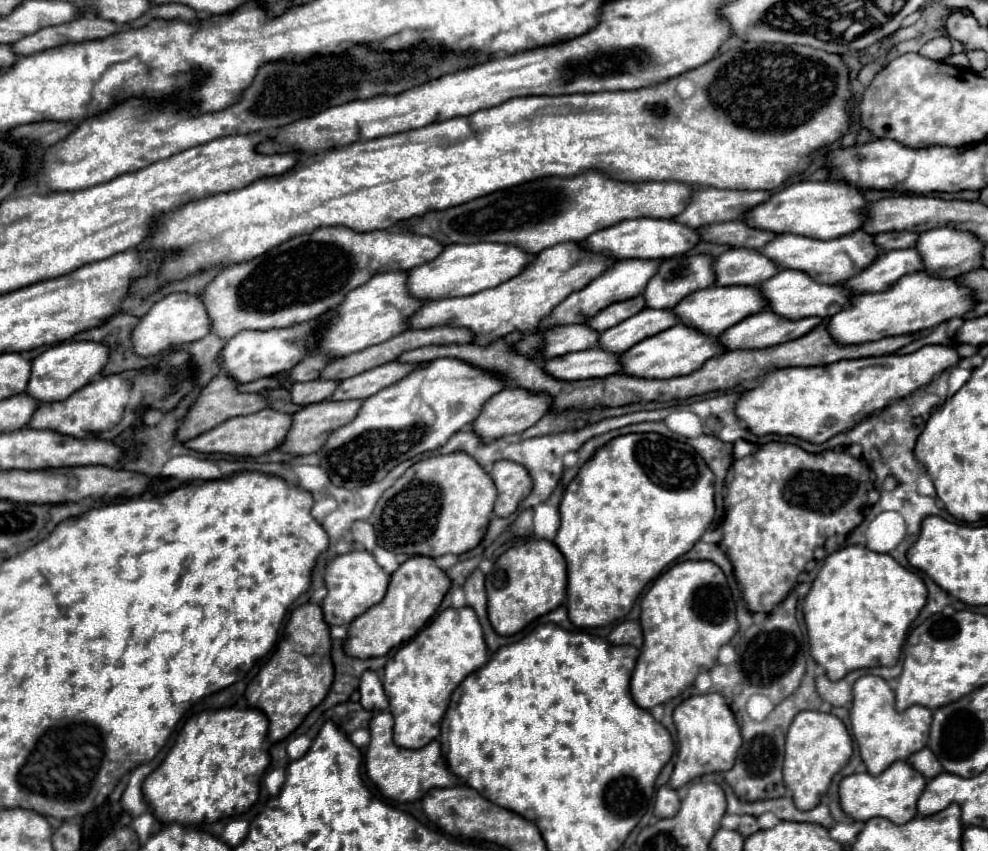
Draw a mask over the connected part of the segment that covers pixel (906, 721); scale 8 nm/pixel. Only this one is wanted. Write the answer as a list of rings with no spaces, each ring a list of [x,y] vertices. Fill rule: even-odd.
[[[862,676],[854,682],[854,700],[850,708],[852,734],[856,738],[862,762],[868,768],[868,774],[876,776],[884,772],[894,760],[906,760],[914,752],[922,750],[928,742],[932,712],[924,706],[912,706],[910,710],[898,714],[894,710],[894,692],[888,682],[880,676]]]

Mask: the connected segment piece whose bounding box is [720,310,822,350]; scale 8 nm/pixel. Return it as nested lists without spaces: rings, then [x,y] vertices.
[[[764,310],[728,328],[720,336],[720,342],[726,346],[726,350],[768,348],[796,340],[798,336],[810,332],[810,328],[816,328],[820,322],[822,320],[818,320],[818,316],[810,316],[810,320],[782,320],[782,316],[774,316],[774,312]]]

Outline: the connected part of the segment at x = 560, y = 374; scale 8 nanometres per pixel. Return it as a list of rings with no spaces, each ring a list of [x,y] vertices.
[[[590,348],[584,352],[570,352],[546,360],[544,370],[558,380],[586,380],[618,374],[622,370],[620,354],[606,352],[602,348]]]

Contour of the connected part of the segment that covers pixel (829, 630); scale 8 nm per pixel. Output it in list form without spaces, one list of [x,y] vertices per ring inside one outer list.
[[[846,546],[842,550],[836,550],[824,560],[802,606],[810,640],[810,656],[826,670],[832,682],[858,668],[894,666],[900,658],[910,624],[926,604],[926,596],[928,592],[922,578],[902,568],[890,554],[870,552],[866,546]]]

